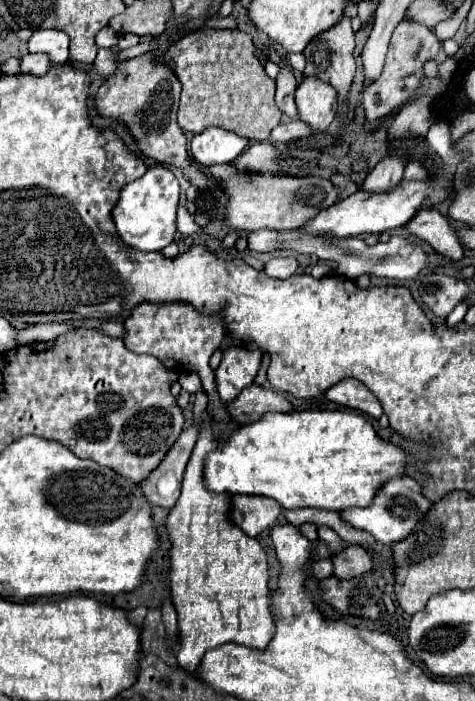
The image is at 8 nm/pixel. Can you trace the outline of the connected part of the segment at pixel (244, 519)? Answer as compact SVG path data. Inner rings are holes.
M234 495L232 497L232 519L250 537L276 525L282 515L280 503L274 499L264 499L260 495Z

